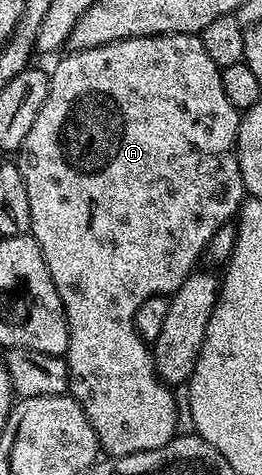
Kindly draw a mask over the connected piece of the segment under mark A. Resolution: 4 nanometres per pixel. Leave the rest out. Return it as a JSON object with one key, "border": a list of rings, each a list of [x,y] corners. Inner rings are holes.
{"border":[[[145,35],[105,43],[102,47],[93,47],[87,51],[71,50],[69,54],[55,65],[54,71],[49,72],[48,97],[40,113],[36,113],[36,122],[32,124],[32,129],[28,129],[28,137],[24,137],[16,152],[16,162],[28,189],[29,234],[33,235],[44,253],[48,273],[52,273],[56,293],[60,293],[60,301],[64,305],[66,324],[70,330],[68,349],[64,356],[70,370],[69,394],[73,395],[75,401],[84,409],[98,438],[99,448],[107,456],[144,453],[148,449],[160,449],[160,445],[168,445],[168,441],[174,438],[179,430],[178,403],[170,392],[173,390],[159,379],[151,348],[136,329],[136,309],[140,309],[140,305],[144,305],[148,297],[169,296],[176,289],[180,289],[191,271],[199,266],[198,258],[201,257],[202,250],[213,241],[214,234],[229,219],[231,222],[237,216],[244,202],[238,160],[240,112],[224,94],[221,70],[216,61],[208,57],[208,49],[204,49],[198,35]]]}

